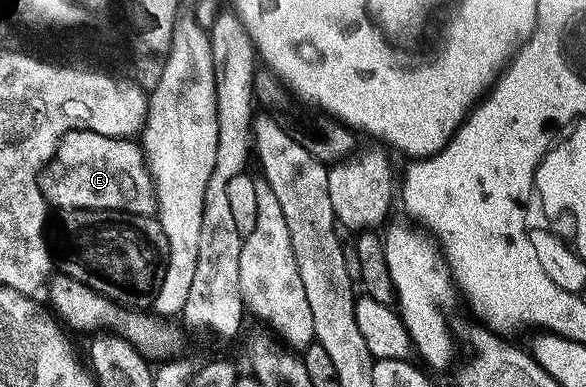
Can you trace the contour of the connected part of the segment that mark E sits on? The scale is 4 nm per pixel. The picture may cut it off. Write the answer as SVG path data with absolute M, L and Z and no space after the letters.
M70 129L63 135L38 179L38 186L55 210L109 209L116 213L139 213L142 217L154 217L158 212L141 144L87 129Z

